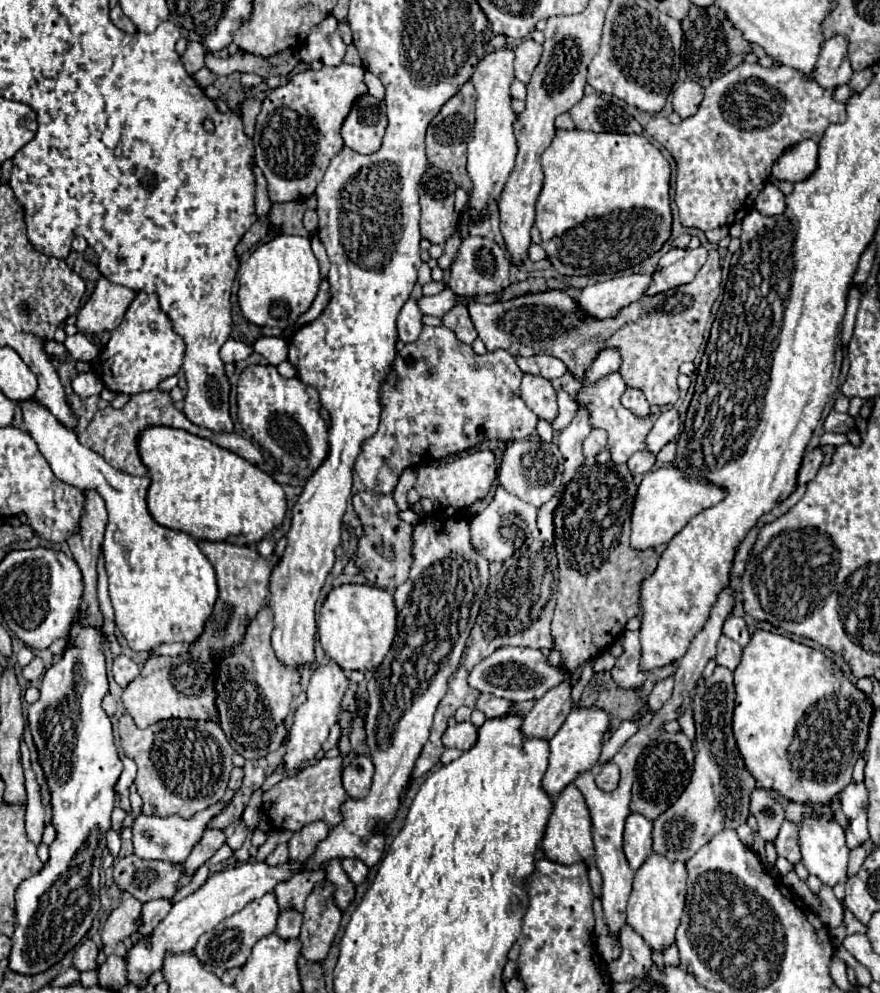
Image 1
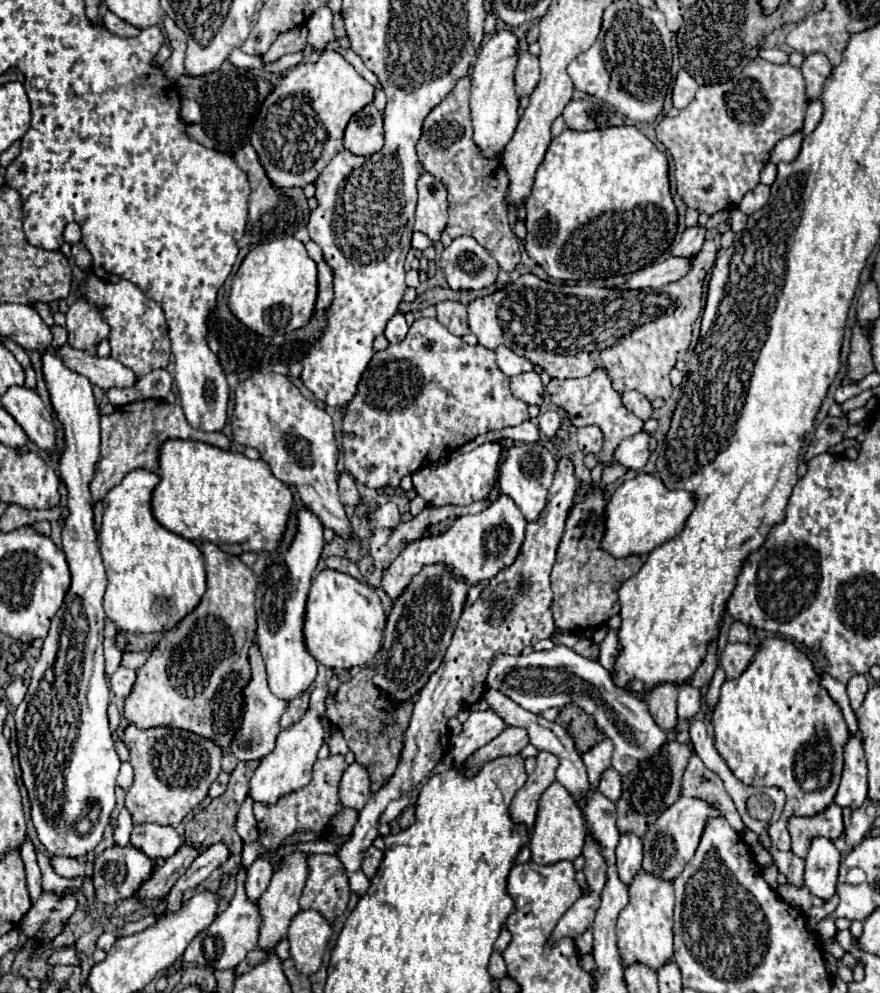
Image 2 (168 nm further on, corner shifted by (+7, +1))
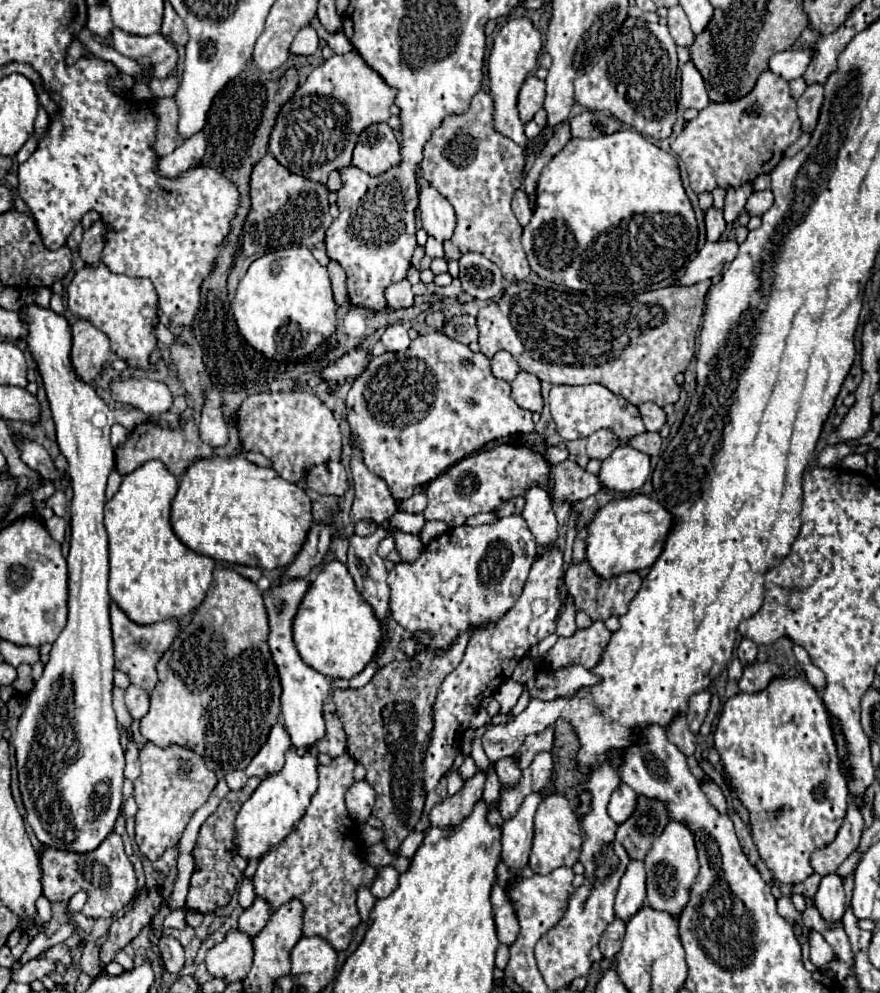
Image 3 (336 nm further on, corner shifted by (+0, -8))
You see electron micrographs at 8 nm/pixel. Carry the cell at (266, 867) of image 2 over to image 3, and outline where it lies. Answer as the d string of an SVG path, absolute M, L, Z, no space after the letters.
M255 899L253 907L243 911L243 915L239 917L237 929L247 933L249 937L255 937L255 933L259 933L259 929L263 929L267 921L269 921L269 903L265 903L263 899Z

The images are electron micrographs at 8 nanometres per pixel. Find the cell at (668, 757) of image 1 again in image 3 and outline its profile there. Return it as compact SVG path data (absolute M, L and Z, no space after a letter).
M639 797L635 813L617 827L617 841L627 849L631 859L643 861L667 823L669 817L661 801Z

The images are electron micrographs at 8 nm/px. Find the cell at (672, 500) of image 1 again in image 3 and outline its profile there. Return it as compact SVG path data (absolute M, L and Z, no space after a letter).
M643 493L613 499L605 507L601 507L587 525L585 559L589 561L591 569L603 579L647 569L663 551L663 541L667 539L671 523L671 513Z

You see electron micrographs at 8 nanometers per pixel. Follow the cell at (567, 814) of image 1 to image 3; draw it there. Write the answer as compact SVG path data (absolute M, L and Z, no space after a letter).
M551 793L545 797L537 811L535 811L535 835L533 835L533 849L529 855L529 867L533 873L547 875L557 867L573 867L573 863L579 859L581 851L581 825L577 821L573 805L557 793Z

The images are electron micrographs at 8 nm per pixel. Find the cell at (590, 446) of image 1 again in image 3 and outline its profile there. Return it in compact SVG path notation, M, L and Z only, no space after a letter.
M599 429L587 437L587 455L591 459L603 461L617 447L619 447L619 437L615 437L615 433L611 433L611 429Z

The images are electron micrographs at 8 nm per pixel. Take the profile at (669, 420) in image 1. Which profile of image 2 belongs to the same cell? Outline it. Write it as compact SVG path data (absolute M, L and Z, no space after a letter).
M646 430L622 440L622 444L616 448L616 462L620 462L622 466L626 466L630 470L644 468L644 464L648 462L648 456L650 456L648 440L650 440L650 432L646 432Z

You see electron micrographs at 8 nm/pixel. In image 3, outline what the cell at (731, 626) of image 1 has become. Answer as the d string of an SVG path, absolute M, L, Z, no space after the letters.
M743 639L739 649L737 649L737 657L743 665L751 665L755 663L755 657L757 657L757 645L751 641L751 639Z

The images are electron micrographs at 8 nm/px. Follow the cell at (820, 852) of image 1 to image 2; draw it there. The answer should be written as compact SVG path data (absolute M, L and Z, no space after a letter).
M824 836L812 838L806 856L804 884L818 898L830 900L836 892L838 866L840 866L840 852L836 850L834 842Z

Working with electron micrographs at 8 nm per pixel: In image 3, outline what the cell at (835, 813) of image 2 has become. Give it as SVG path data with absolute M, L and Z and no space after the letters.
M849 805L845 823L839 829L835 841L825 849L817 849L815 855L811 857L811 865L815 873L819 873L821 877L827 873L833 873L859 847L861 833L863 833L861 811L855 805Z

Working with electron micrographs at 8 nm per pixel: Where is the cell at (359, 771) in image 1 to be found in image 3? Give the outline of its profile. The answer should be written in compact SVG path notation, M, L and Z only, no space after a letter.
M359 781L353 783L351 789L345 795L345 803L347 803L347 811L349 815L357 821L357 823L365 823L367 817L373 811L373 803L375 803L375 791L367 781Z

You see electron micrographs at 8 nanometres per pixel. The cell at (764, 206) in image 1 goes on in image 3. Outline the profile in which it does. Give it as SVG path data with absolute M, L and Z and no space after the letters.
M767 189L767 191L753 191L751 197L747 199L747 213L749 215L763 215L769 207L773 205L773 193Z

